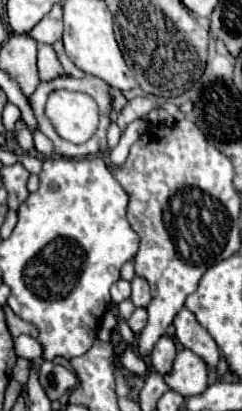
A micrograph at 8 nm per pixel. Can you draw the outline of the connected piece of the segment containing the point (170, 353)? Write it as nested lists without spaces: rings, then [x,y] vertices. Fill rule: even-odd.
[[[162,336],[158,340],[158,346],[154,346],[154,352],[150,356],[152,360],[152,368],[160,374],[170,374],[172,372],[172,364],[174,364],[174,358],[176,358],[176,346],[174,346],[174,340],[170,336]]]

